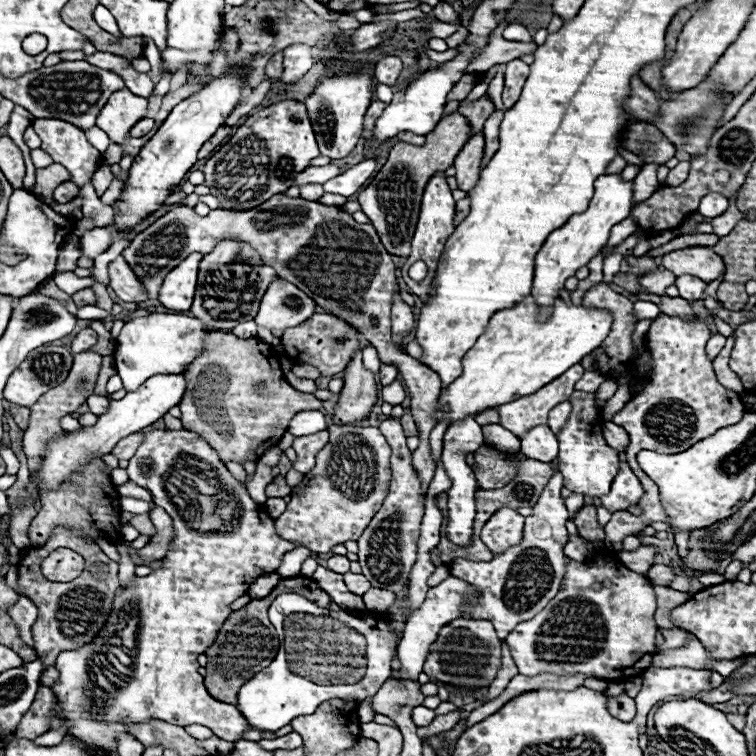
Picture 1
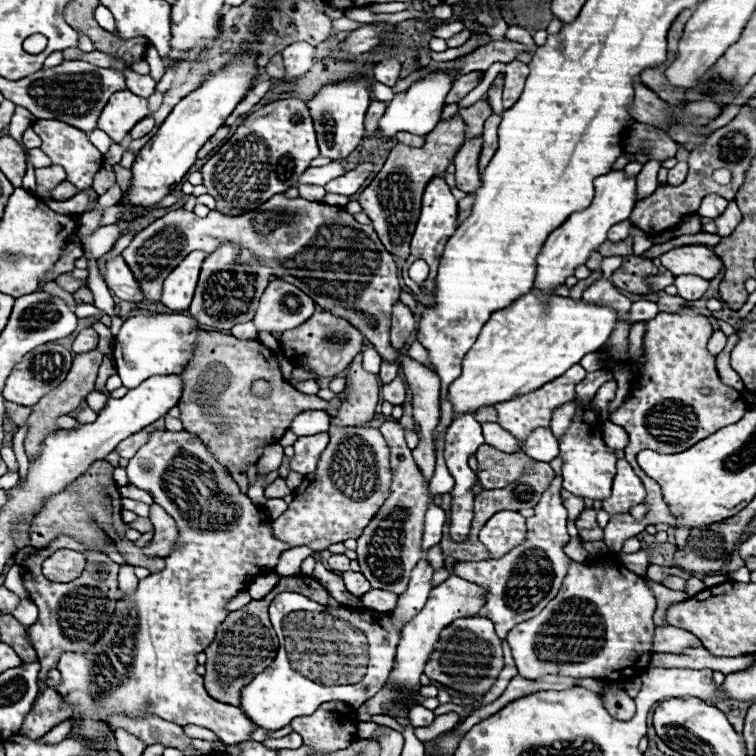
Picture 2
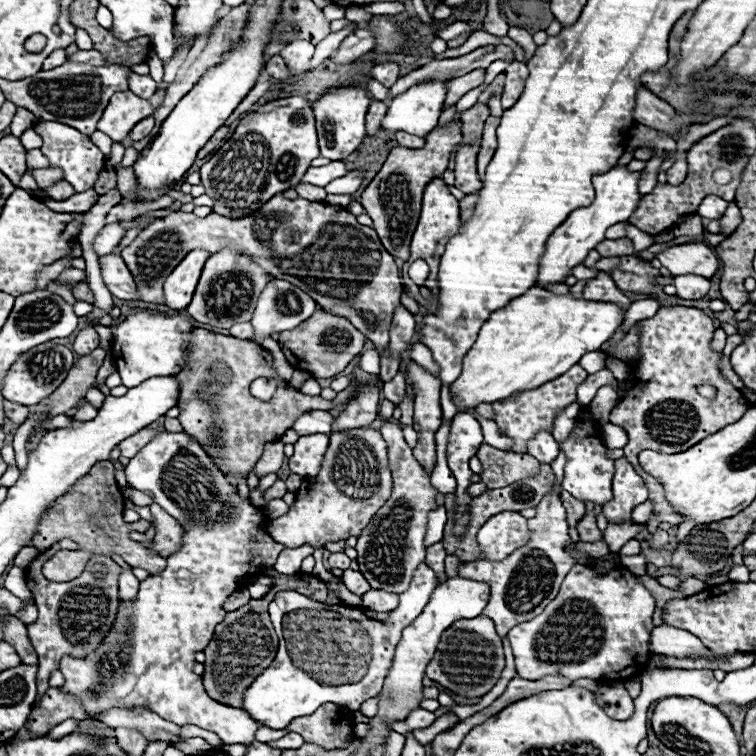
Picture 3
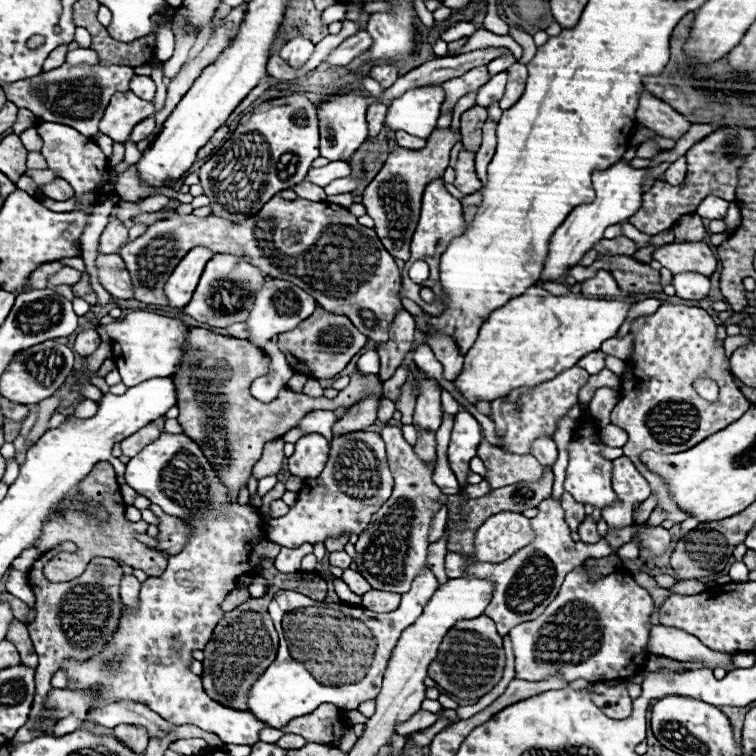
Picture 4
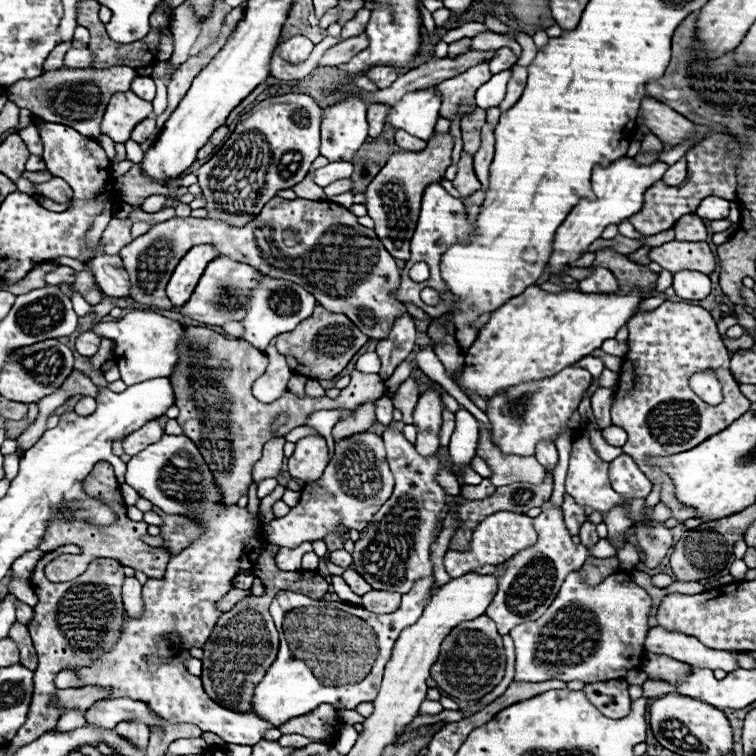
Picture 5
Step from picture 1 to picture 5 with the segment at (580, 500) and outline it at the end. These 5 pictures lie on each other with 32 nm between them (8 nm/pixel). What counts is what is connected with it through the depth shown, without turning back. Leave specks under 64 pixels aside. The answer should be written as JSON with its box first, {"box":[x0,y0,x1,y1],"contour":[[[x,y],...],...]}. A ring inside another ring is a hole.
{"box":[562,494,586,536],"contour":[[[564,494],[564,504],[562,504],[562,512],[564,512],[564,524],[570,530],[572,536],[576,536],[580,532],[580,526],[586,522],[586,512],[584,508],[576,506],[576,502],[572,500],[572,496]]]}

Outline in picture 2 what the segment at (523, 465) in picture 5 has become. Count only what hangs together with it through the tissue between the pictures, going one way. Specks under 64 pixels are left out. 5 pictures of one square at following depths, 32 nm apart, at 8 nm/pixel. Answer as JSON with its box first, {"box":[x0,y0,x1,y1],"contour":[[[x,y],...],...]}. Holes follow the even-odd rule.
{"box":[476,444,536,490],"contour":[[[482,444],[478,448],[476,458],[480,464],[478,482],[486,490],[504,488],[504,486],[512,484],[514,480],[524,476],[524,472],[528,472],[528,468],[536,462],[530,456],[526,456],[524,452],[506,454],[506,452],[500,452],[488,444]]]}

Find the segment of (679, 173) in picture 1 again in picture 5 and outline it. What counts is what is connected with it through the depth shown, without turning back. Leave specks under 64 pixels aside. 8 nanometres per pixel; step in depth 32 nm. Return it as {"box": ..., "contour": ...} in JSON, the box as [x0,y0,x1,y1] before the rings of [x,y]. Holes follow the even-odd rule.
{"box":[662,158,686,186],"contour":[[[682,158],[682,160],[678,160],[676,164],[672,164],[672,166],[666,170],[662,182],[664,182],[664,184],[670,184],[670,186],[676,186],[676,184],[682,184],[684,178],[686,178],[686,160]]]}

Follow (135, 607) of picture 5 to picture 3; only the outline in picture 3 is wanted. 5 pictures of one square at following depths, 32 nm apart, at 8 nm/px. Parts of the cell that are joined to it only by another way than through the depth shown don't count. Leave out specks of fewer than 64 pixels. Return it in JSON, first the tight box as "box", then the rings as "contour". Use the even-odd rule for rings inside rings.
{"box":[120,570,138,602],"contour":[[[124,570],[120,576],[120,598],[124,602],[134,602],[138,594],[138,584],[138,578],[130,570]]]}

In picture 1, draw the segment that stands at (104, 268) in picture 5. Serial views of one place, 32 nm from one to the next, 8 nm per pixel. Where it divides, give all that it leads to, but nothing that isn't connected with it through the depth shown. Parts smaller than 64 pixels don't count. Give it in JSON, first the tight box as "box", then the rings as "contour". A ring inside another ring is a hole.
{"box":[108,256,148,302],"contour":[[[118,256],[108,264],[108,276],[110,276],[110,288],[116,292],[116,296],[124,302],[144,302],[148,296],[144,292],[144,286],[136,280],[132,268],[128,262]]]}

